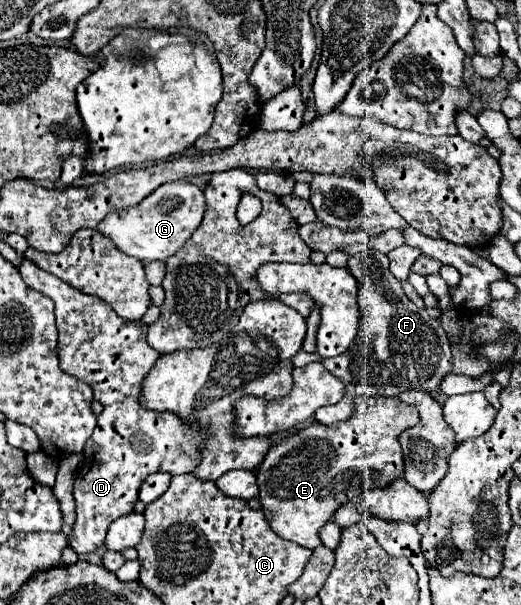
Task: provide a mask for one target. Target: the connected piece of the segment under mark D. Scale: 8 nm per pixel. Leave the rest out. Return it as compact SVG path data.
M23 258L23 262L17 268L29 288L49 296L55 302L55 316L57 316L57 330L59 330L57 356L59 356L61 370L87 382L93 388L95 400L99 400L103 404L103 412L97 418L97 426L93 430L91 444L85 446L85 460L77 472L75 484L73 484L75 524L71 526L71 534L67 534L67 546L73 552L77 552L77 554L95 552L105 544L105 532L107 532L109 524L113 520L117 520L119 516L133 512L135 502L139 500L139 488L149 474L169 472L175 476L175 474L187 474L187 470L193 470L195 456L201 448L203 438L197 432L197 426L187 426L175 414L149 412L139 404L141 382L147 376L147 372L155 366L157 358L161 356L157 350L153 350L147 344L147 340L145 340L147 326L143 322L123 320L101 298L87 296L79 290L73 290L73 286L57 280L53 274L49 274L45 270L37 268L27 258Z

